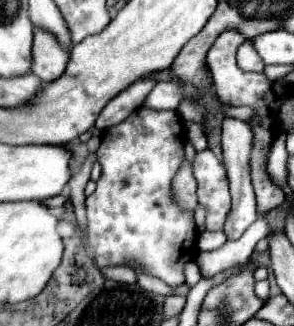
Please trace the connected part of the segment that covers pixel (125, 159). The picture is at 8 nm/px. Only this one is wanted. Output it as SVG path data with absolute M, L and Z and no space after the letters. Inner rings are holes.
M139 107L123 123L109 127L103 133L99 147L99 163L103 167L103 173L101 179L97 181L95 193L89 195L85 201L87 237L89 237L89 245L93 247L97 267L125 265L141 273L147 273L151 277L157 277L173 287L185 283L183 267L191 259L183 255L187 255L189 243L195 237L195 221L193 221L193 213L179 209L171 197L171 179L185 159L183 137L185 131L177 111L155 111L147 107Z

